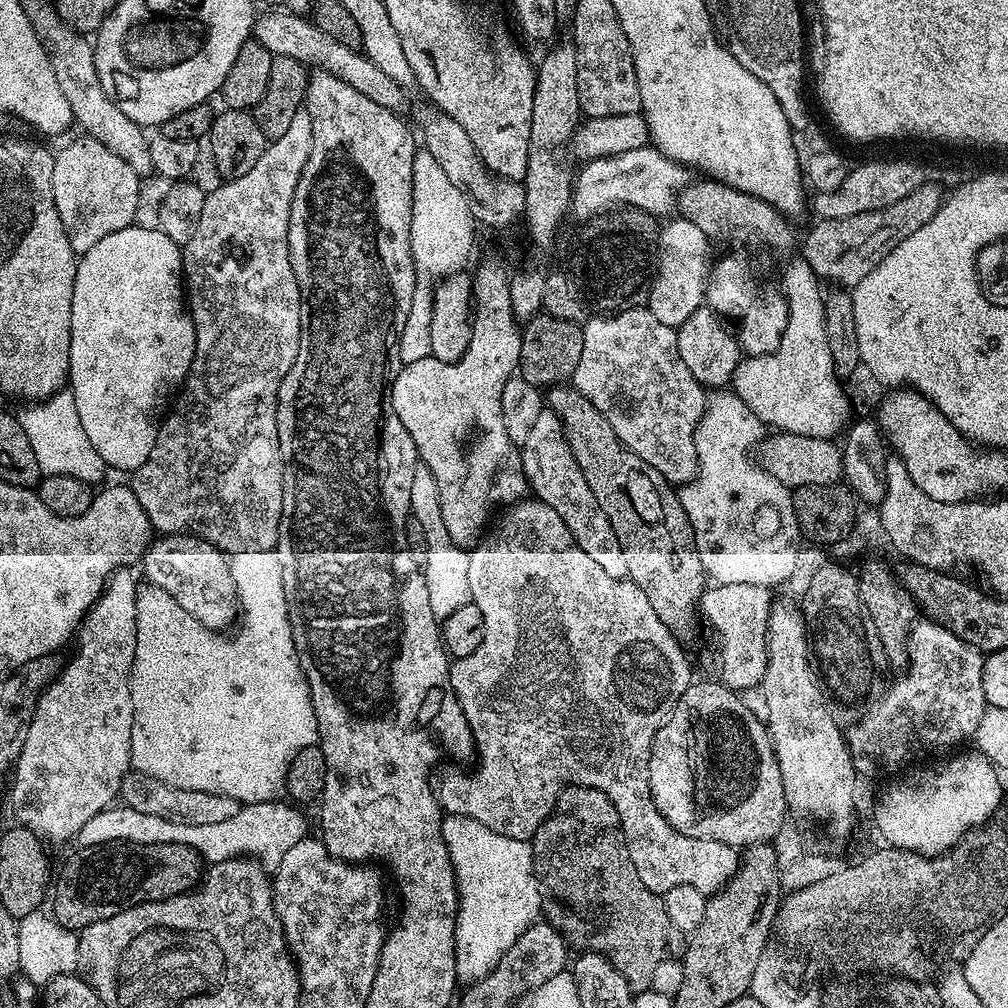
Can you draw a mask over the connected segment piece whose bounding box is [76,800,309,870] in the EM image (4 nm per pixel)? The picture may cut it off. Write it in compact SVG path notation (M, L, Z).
M268 800L266 803L243 805L238 814L234 814L233 817L226 818L223 822L214 822L203 826L169 822L166 818L157 817L154 814L141 813L139 810L134 810L133 807L126 807L123 804L118 804L106 807L90 818L90 820L82 826L82 830L79 831L76 840L81 847L96 847L100 844L109 843L131 843L140 845L182 844L186 845L187 848L196 850L205 861L212 864L218 861L232 860L247 856L258 859L259 863L263 864L265 869L274 870L281 864L283 855L285 855L295 843L304 840L309 833L307 832L308 820L297 809L299 807L291 803L288 803L288 805L282 801L283 800Z

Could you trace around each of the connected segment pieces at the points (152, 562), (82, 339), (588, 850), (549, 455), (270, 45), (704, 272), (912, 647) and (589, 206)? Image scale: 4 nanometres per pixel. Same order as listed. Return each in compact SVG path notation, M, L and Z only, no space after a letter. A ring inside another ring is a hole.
M164 534L153 539L142 557L144 580L166 590L202 626L224 630L238 620L238 601L232 569L225 553L211 544L195 542L188 534Z
M133 226L114 230L114 234L106 234L102 242L90 246L78 260L74 290L72 291L72 309L70 310L70 366L68 367L68 384L74 394L74 406L78 406L78 418L82 420L82 430L86 430L86 438L90 438L90 446L98 450L105 465L109 469L117 468L120 472L131 474L150 458L150 450L154 450L158 415L156 416L156 403L171 397L183 385L188 371L194 362L196 349L196 331L189 309L186 307L186 284L182 279L182 248L166 238L166 234L159 227L139 228Z
M581 784L565 786L556 799L556 807L540 823L530 843L543 919L553 924L573 949L602 954L613 966L624 964L622 978L626 978L630 987L645 984L651 989L648 976L653 977L654 970L663 960L679 957L686 940L670 920L663 899L642 886L642 878L638 878L638 870L634 870L634 862L630 862L624 827L612 799L596 788Z
M545 410L538 414L533 428L530 429L530 435L520 448L520 461L535 499L558 510L562 522L566 522L570 534L576 539L576 544L586 550L586 554L590 554L590 558L594 558L594 562L598 562L598 566L602 566L606 574L616 580L625 579L628 575L626 554L618 542L618 534L614 534L614 526L610 526L606 510L602 510L602 506L598 504L594 490L586 482L570 450L568 439L564 437L563 422L552 411Z
M287 10L279 11L268 12L265 16L264 13L257 15L254 25L254 39L262 42L262 46L266 46L266 50L270 50L273 56L294 58L305 66L315 66L319 71L328 72L342 82L354 86L354 90L358 90L358 94L366 94L370 102L378 102L378 106L393 110L399 109L401 85L386 78L386 74L382 74L382 70L378 70L378 66L374 66L363 51L342 46L342 42L330 38L330 34L322 34L322 30L318 30L318 26L303 15Z
M683 218L669 219L660 229L660 250L656 262L656 275L652 277L652 289L648 292L646 307L662 326L677 329L694 310L704 304L704 287L708 284L710 241L694 222Z
M917 619L908 634L908 669L905 670L904 676L898 677L888 689L885 687L867 705L869 708L865 710L864 717L852 729L847 729L848 753L852 756L857 773L892 772L923 752L932 752L935 748L952 748L963 740L971 741L974 736L974 718L979 717L986 707L982 694L984 657L985 653L958 638L958 634L951 632L939 620Z
M655 146L603 156L587 161L581 168L584 169L581 172L579 169L574 176L570 212L573 217L576 215L584 222L621 206L637 208L657 218L667 217L667 212L677 207L680 193L690 183L689 169L659 152Z

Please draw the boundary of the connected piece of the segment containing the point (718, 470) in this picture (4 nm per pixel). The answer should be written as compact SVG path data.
M716 390L707 397L704 413L696 427L696 449L699 468L695 480L689 480L679 489L678 495L690 518L696 549L702 558L707 579L716 584L750 584L771 589L772 584L788 580L796 572L800 560L802 533L794 514L793 489L787 488L774 474L765 470L763 463L751 456L752 447L765 439L766 426L738 398L735 391Z

